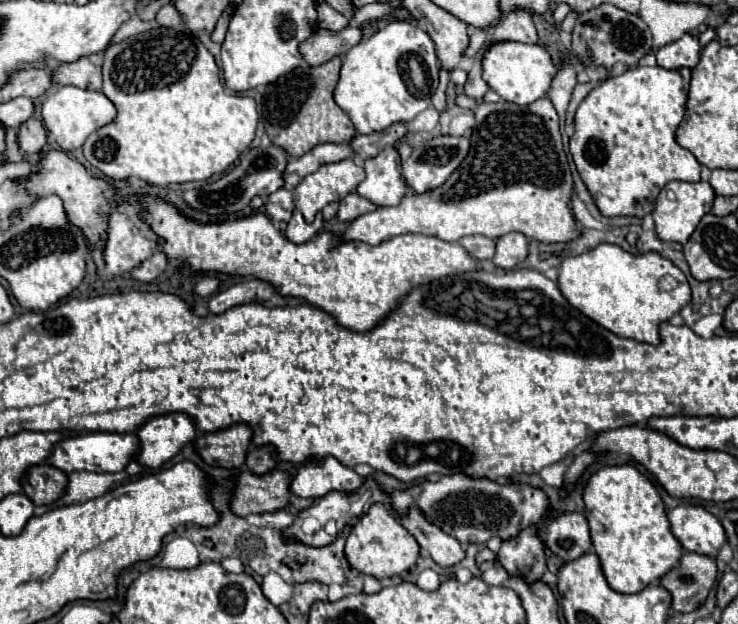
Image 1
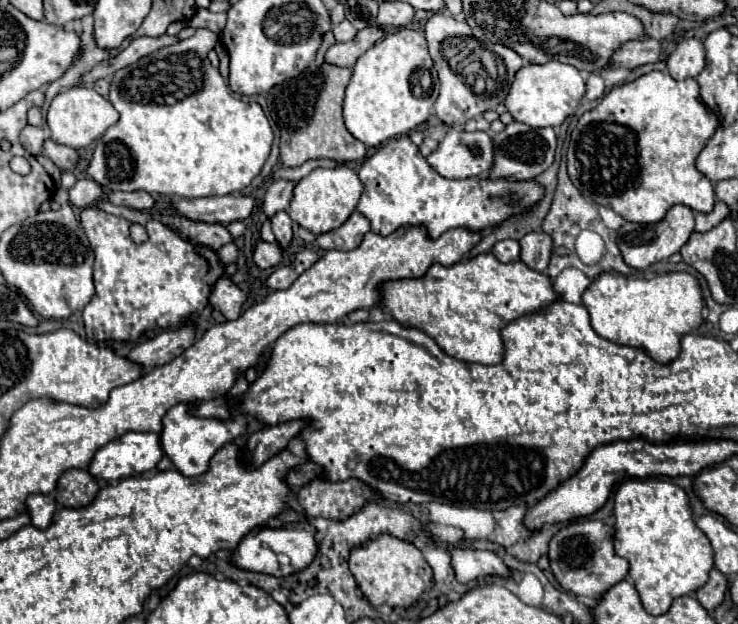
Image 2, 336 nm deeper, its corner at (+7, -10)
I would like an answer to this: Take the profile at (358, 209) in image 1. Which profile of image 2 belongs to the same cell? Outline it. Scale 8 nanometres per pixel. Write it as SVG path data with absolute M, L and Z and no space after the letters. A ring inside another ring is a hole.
M353 211L351 217L335 231L317 235L317 245L321 249L341 249L341 251L351 251L359 247L363 235L369 231L369 219L361 215L359 211Z

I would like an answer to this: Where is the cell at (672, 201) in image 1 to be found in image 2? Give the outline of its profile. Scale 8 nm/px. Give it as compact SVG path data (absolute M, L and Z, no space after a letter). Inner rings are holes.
M675 205L667 211L667 215L651 225L641 225L641 223L625 223L619 233L617 233L617 245L623 253L623 259L627 265L635 269L645 269L657 261L663 261L677 253L693 233L693 211L685 205Z

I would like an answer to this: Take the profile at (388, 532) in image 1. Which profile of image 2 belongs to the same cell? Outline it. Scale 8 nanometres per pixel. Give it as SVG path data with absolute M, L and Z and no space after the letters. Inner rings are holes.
M381 533L379 537L353 547L349 557L349 569L373 607L381 607L387 603L389 607L411 607L417 603L419 595L429 589L431 569L423 559L421 551L403 539L397 539L389 533Z

